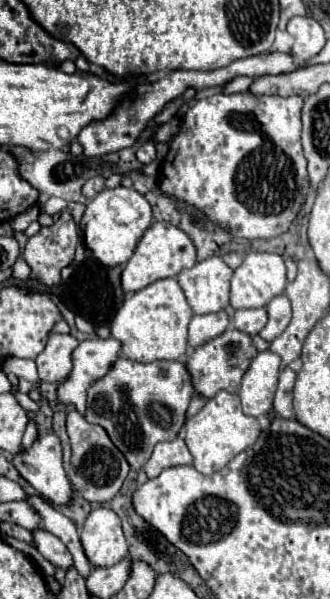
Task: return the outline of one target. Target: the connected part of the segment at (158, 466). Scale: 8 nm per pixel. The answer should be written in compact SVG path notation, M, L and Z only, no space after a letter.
M175 437L173 441L157 443L155 451L153 451L151 459L145 463L143 471L151 479L151 477L157 477L163 469L175 467L175 465L191 465L191 453L185 445L185 439L181 439L181 437Z

